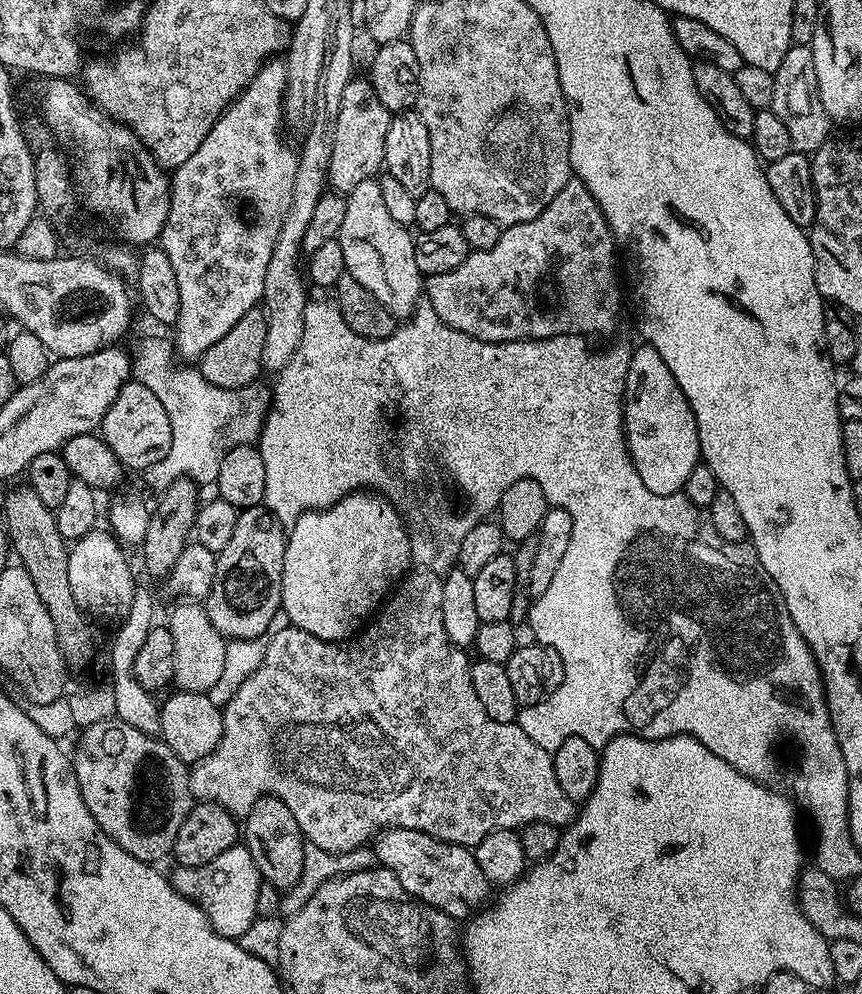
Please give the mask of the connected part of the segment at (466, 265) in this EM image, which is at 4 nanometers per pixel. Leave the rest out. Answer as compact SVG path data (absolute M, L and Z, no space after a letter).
M572 178L569 179L565 188L553 198L550 206L546 206L546 210L542 210L542 214L538 214L538 218L534 218L530 222L507 225L501 231L498 243L490 246L490 250L469 251L462 266L454 266L454 270L446 270L446 274L434 274L427 277L423 281L422 292L430 302L434 314L438 314L438 318L442 318L442 322L446 322L446 326L450 326L462 334L470 334L470 338L485 340L491 344L502 344L505 340L541 340L555 336L592 338L595 332L601 332L602 335L608 336L615 330L616 323L620 320L620 276L616 273L616 252L618 256L616 237L613 236L598 202L594 202L590 190L586 190L582 181Z

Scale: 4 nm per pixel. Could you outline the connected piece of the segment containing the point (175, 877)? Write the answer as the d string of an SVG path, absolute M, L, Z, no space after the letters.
M243 843L237 844L230 850L222 850L218 858L198 866L173 867L170 879L174 890L190 902L194 902L206 914L212 923L212 928L219 936L225 936L234 941L239 941L252 928L252 923L258 920L258 890L262 877L258 866L254 866L254 858L250 858L250 850Z

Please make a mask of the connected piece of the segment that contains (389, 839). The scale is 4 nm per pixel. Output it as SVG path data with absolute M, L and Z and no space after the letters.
M386 828L375 837L374 851L377 865L392 872L415 900L437 908L439 912L452 917L453 921L467 921L489 903L490 885L471 848L435 840L422 830Z

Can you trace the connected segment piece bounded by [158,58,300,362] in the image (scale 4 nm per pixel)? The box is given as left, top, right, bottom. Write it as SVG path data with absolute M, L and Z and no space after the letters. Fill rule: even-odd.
M273 58L263 64L258 70L258 74L254 74L252 81L246 85L236 96L236 99L225 108L224 113L218 118L218 122L214 122L214 126L206 134L206 138L202 138L202 146L198 146L198 150L194 150L194 154L190 154L190 158L186 158L186 162L182 162L182 166L174 169L170 176L170 214L166 214L166 226L160 232L158 241L159 247L163 248L166 258L170 258L170 263L174 266L174 274L178 274L178 298L180 299L180 309L178 310L178 318L174 325L174 348L178 353L179 359L184 362L199 361L202 354L206 354L206 350L210 350L210 346L214 346L214 342L218 342L218 338L226 338L226 334L230 334L230 326L234 326L234 322L238 322L238 318L242 318L242 314L246 314L251 308L257 307L264 299L264 283L266 282L266 266L270 262L270 254L274 250L274 242L278 238L278 230L282 230L282 218L286 218L286 210L290 210L290 202L292 201L292 179L294 174L298 174L298 158L299 151L295 147L284 141L284 136L280 133L280 127L285 127L284 118L284 91L286 90L286 66L284 60ZM235 200L245 200L246 203L252 204L252 212L256 215L256 221L253 224L244 224L242 217L236 213L236 208L232 203Z

